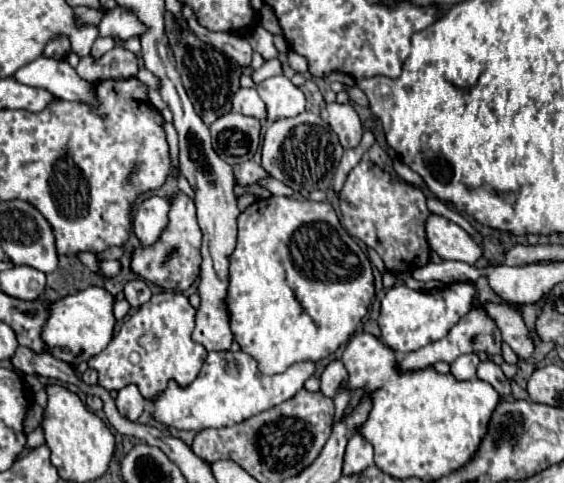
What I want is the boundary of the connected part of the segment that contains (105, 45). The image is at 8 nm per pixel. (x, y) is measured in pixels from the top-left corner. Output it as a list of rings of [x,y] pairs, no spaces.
[[[105,36],[105,38],[97,38],[93,48],[91,48],[91,54],[93,56],[103,56],[105,52],[109,52],[111,48],[115,46],[115,40],[111,36]]]

